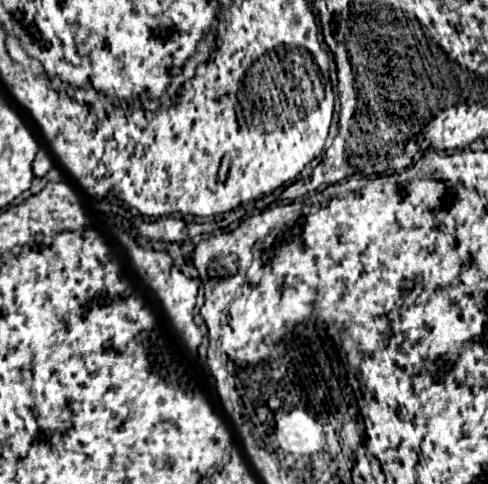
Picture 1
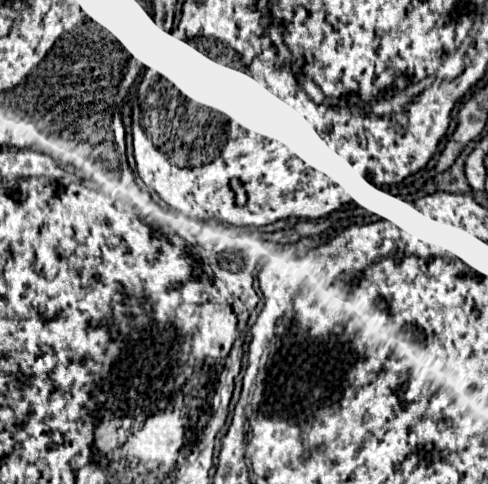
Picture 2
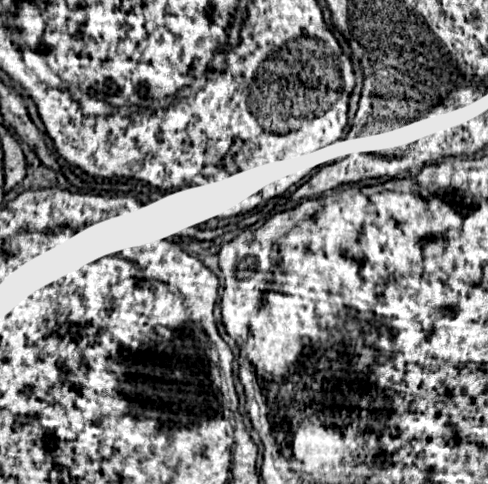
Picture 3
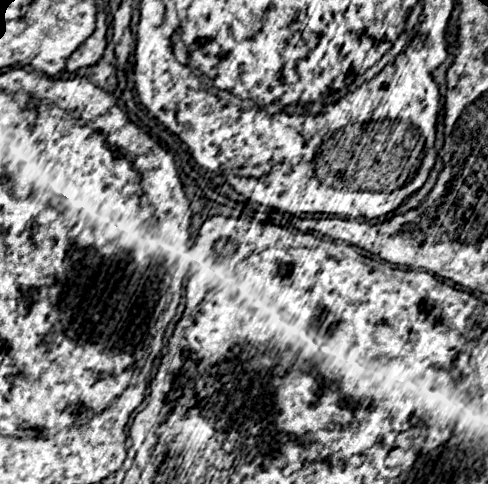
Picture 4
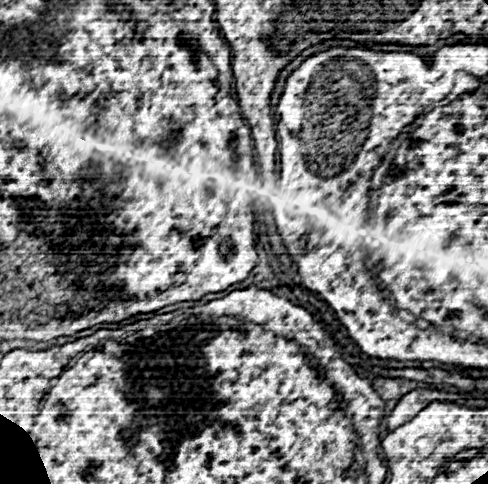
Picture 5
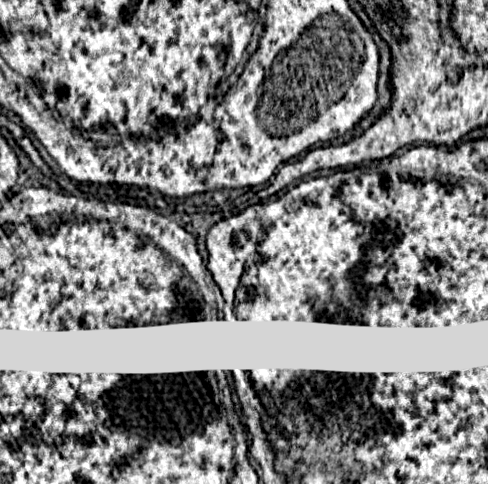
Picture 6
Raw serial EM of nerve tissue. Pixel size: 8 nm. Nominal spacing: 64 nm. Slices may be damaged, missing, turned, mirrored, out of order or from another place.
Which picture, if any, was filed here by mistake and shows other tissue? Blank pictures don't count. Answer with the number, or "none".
none

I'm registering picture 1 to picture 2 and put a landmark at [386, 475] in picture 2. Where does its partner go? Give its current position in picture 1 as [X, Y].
[94, 458]

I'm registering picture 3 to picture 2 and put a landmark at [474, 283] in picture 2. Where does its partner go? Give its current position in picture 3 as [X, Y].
[6, 254]

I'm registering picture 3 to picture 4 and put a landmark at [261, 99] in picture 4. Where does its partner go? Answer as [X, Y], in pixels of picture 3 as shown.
[175, 101]

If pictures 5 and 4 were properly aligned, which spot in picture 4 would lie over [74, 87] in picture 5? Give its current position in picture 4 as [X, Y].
[396, 434]

